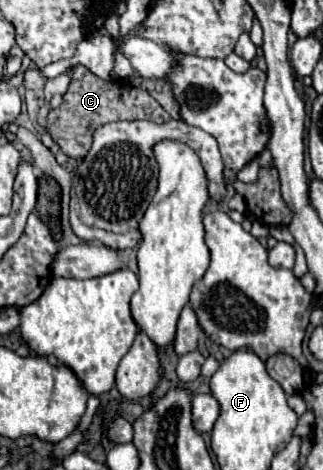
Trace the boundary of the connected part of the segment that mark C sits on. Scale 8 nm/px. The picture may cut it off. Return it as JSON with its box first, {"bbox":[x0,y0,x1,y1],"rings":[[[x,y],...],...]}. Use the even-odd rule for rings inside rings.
{"bbox":[46,65,170,159],"rings":[[[78,65],[72,71],[72,81],[64,95],[62,105],[48,113],[46,129],[68,157],[84,159],[92,145],[92,135],[98,127],[112,123],[112,121],[138,121],[138,119],[166,123],[170,115],[156,103],[154,97],[150,97],[146,89],[130,85],[124,79],[104,81],[96,77],[90,69]]]}

